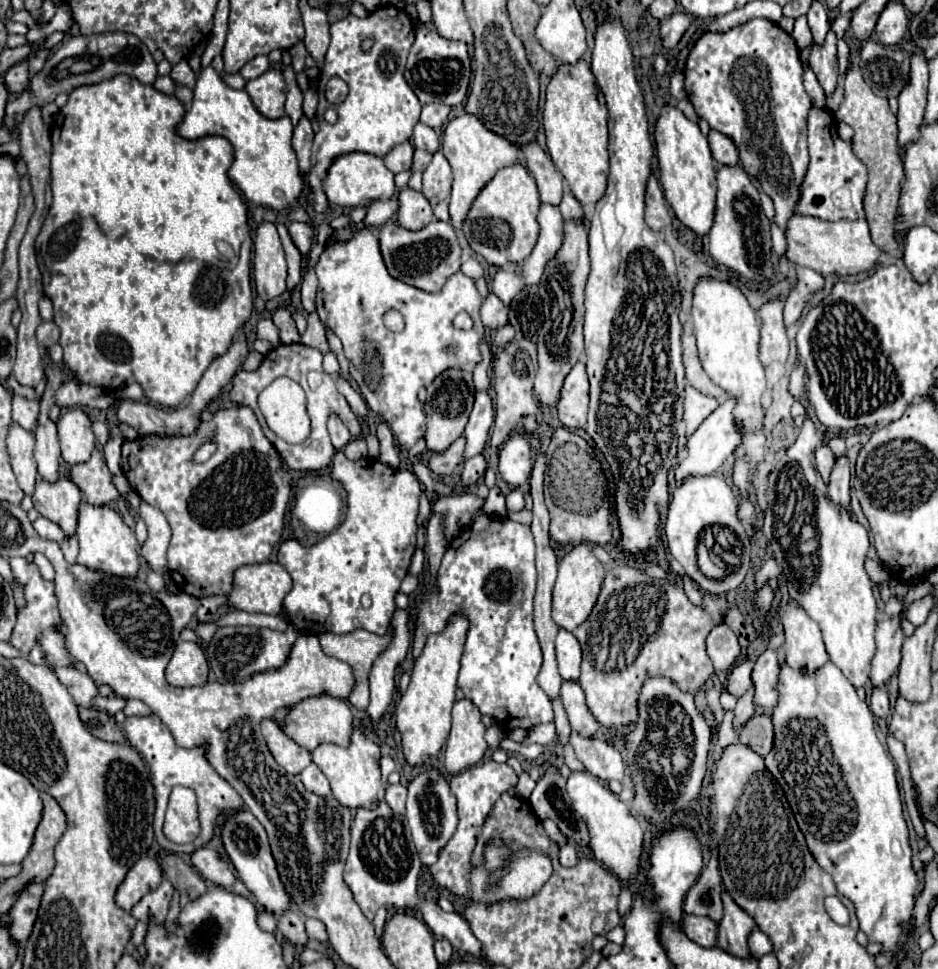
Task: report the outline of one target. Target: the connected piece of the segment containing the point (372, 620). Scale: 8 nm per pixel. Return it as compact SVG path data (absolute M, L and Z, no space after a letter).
M342 450L332 460L332 476L342 482L348 492L348 512L344 522L314 546L302 546L296 538L288 538L278 548L278 562L290 572L294 586L284 598L284 612L288 622L300 634L320 636L324 632L350 634L354 630L368 630L384 636L390 618L396 610L394 596L400 590L402 578L408 574L410 558L416 550L416 516L422 494L420 482L412 470L390 468L376 458L348 460Z

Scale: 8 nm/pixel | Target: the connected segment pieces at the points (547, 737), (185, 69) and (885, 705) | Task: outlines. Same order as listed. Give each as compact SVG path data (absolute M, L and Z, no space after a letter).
M554 722L552 724L538 724L536 728L532 728L528 732L528 738L521 744L526 745L528 742L536 742L536 744L542 744L542 746L548 746L552 740L556 738L556 728L554 728Z
M180 60L178 64L174 64L170 76L174 78L174 82L178 82L182 86L188 86L188 88L196 86L196 74L194 74L194 70L190 68L190 64L186 60Z
M874 688L872 698L870 698L870 710L876 718L888 718L890 716L890 700L888 700L888 690L886 688Z

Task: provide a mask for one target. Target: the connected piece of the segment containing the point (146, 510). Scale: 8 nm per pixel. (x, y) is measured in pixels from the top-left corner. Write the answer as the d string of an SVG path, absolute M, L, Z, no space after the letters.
M142 502L142 506L140 506L140 518L148 526L148 540L140 548L140 554L144 556L144 560L150 562L152 570L160 572L166 578L166 576L170 576L170 572L166 568L166 558L164 558L168 542L170 542L170 526L168 526L164 514L160 510L148 506L146 502Z

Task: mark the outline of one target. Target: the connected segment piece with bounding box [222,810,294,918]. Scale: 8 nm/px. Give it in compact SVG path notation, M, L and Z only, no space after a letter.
M246 810L246 812L236 812L234 816L230 816L222 826L222 840L224 840L224 848L226 848L230 860L232 860L234 868L236 868L240 880L254 894L258 904L264 906L264 910L268 910L276 918L280 918L284 912L294 908L292 898L288 896L282 880L280 880L280 874L276 870L276 860L272 856L266 830L256 820L256 816L252 812Z

